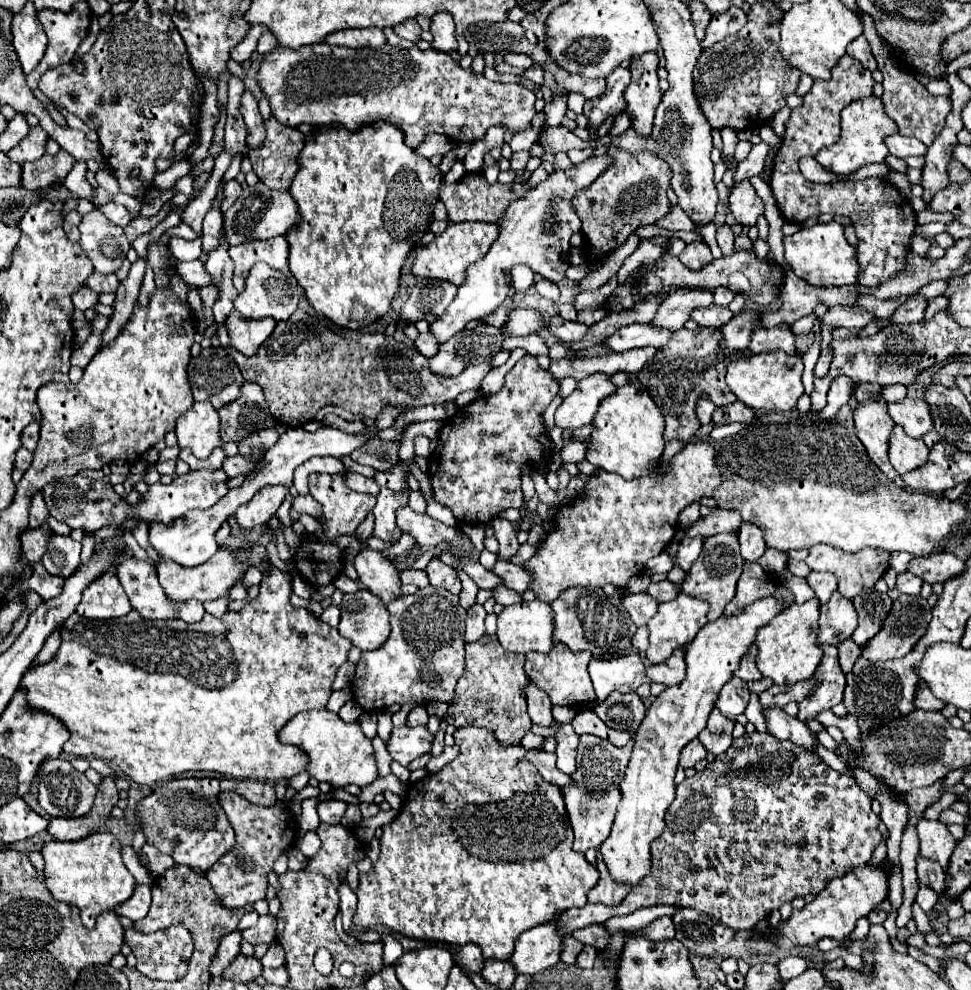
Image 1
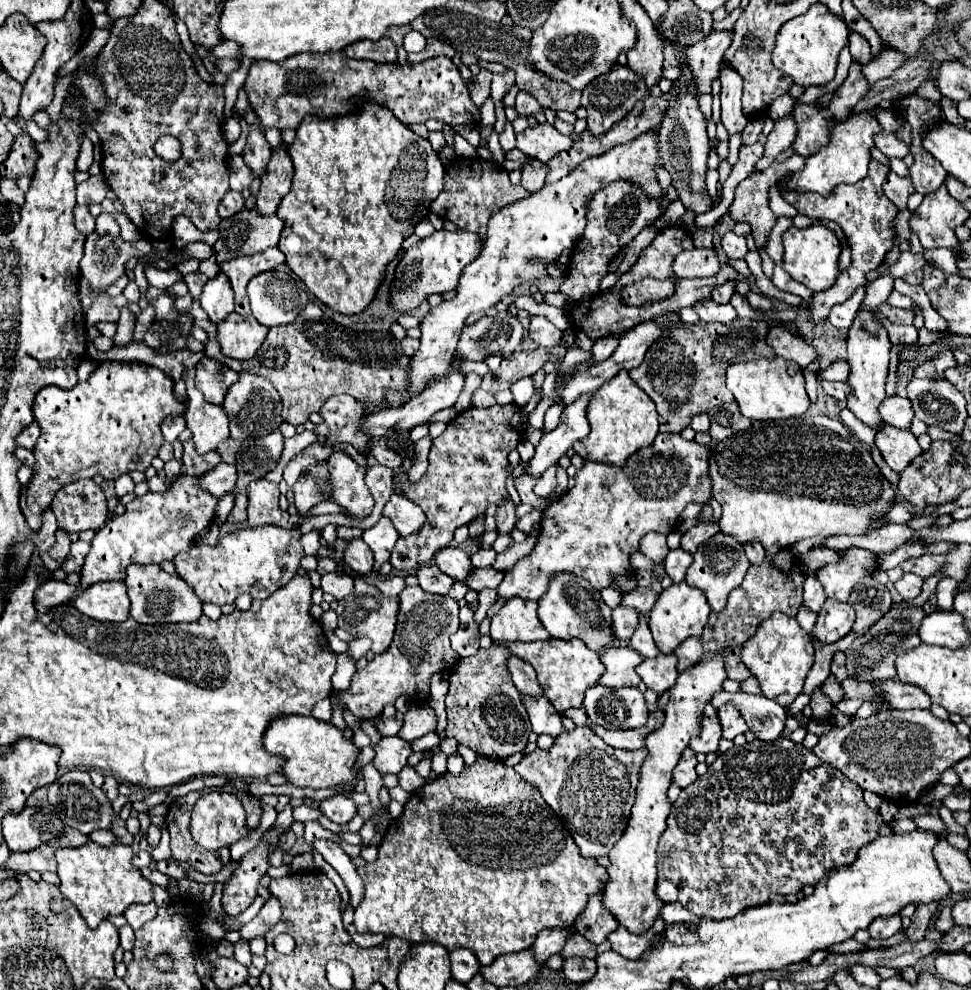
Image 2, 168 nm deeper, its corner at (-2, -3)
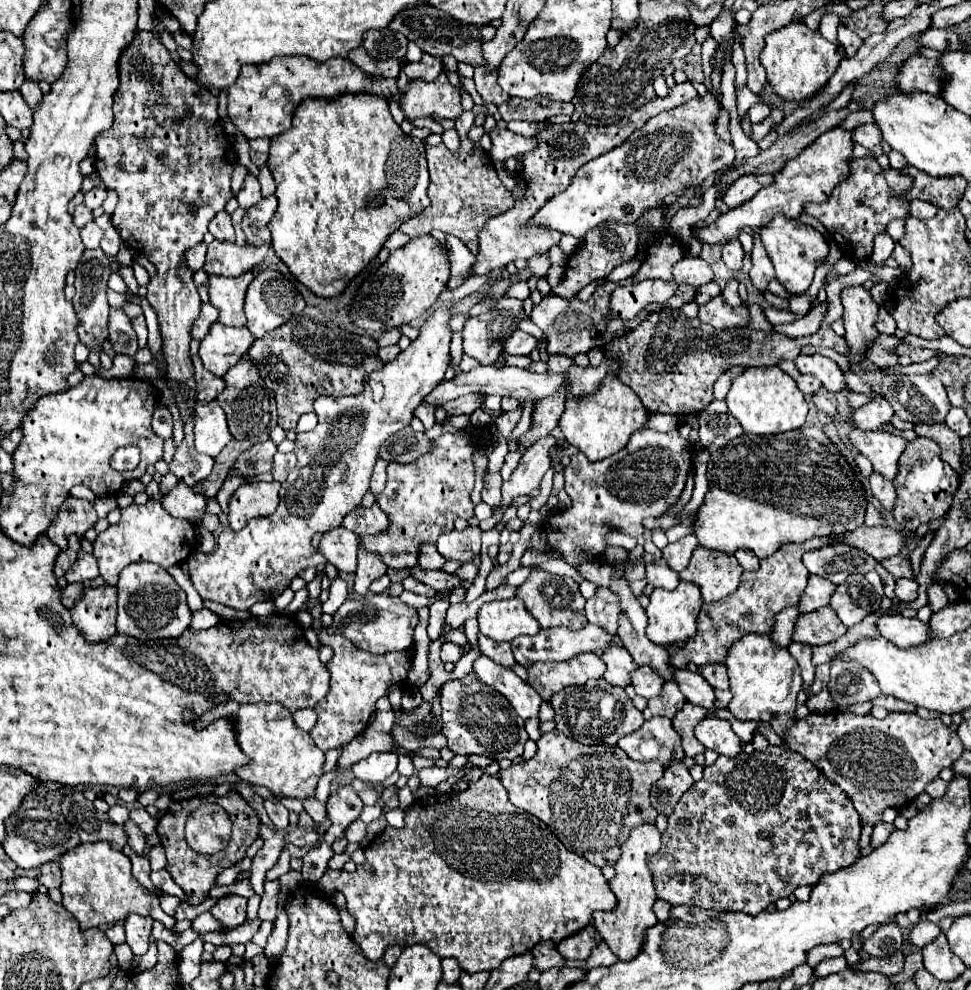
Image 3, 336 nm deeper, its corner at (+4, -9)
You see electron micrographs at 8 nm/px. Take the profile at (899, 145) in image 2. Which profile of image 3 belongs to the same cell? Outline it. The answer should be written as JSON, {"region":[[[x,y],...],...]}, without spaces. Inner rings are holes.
{"region":[[[868,122],[868,124],[862,124],[862,126],[856,126],[852,130],[852,140],[856,144],[862,144],[866,150],[870,150],[874,156],[880,156],[882,154],[882,136],[878,132],[878,126]]]}

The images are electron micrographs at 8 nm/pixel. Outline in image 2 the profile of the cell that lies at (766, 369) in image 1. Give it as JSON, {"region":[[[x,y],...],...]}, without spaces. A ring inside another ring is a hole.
{"region":[[[758,358],[750,362],[736,362],[726,370],[726,386],[734,394],[740,412],[750,420],[784,420],[792,416],[802,416],[808,406],[808,394],[804,390],[802,368],[792,360]]]}

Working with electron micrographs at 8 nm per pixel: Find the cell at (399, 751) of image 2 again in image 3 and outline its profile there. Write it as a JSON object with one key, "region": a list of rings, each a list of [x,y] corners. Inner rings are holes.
{"region":[[[374,752],[368,758],[356,762],[352,766],[352,774],[358,780],[378,784],[378,782],[384,782],[396,770],[396,764],[398,764],[398,754],[394,754],[394,752],[392,754],[390,752],[380,752],[380,754]]]}

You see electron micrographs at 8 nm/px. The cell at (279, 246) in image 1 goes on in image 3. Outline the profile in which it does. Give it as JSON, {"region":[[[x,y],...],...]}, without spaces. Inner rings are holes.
{"region":[[[244,272],[236,278],[212,276],[210,278],[210,304],[220,312],[218,322],[224,326],[244,326],[244,292],[254,274]]]}

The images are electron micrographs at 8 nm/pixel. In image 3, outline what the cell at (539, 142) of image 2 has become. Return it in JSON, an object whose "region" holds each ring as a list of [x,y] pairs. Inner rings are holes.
{"region":[[[492,128],[492,132],[488,132],[490,140],[492,140],[492,148],[490,148],[490,158],[494,162],[502,162],[510,156],[522,156],[524,152],[536,148],[536,140],[532,136],[518,136],[512,134],[506,128]]]}

